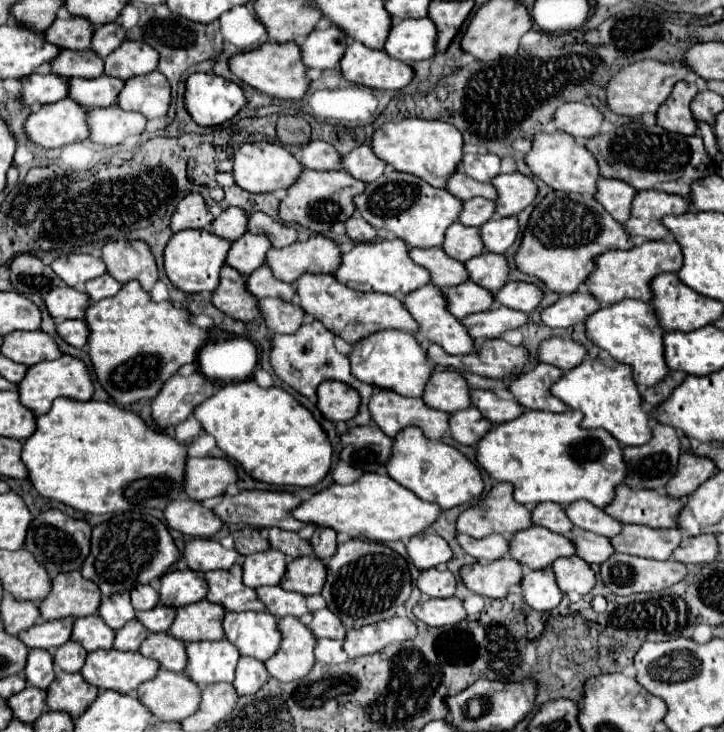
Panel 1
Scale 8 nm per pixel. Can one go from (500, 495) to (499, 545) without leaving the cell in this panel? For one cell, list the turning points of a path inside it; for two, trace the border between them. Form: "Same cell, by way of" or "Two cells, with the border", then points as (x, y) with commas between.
Two cells, with the border (458, 533), (469, 535), (476, 539), (481, 539), (485, 536), (490, 536), (496, 533), (500, 535), (509, 536)

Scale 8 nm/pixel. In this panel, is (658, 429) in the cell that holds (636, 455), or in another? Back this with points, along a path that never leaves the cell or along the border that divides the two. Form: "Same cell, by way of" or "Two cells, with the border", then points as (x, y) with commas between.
Same cell, by way of (650, 450)

